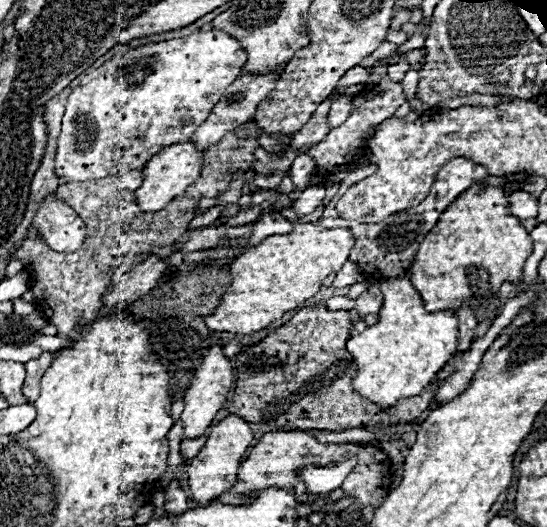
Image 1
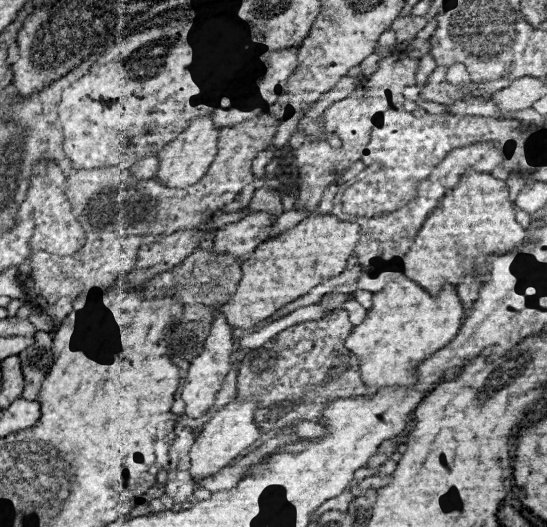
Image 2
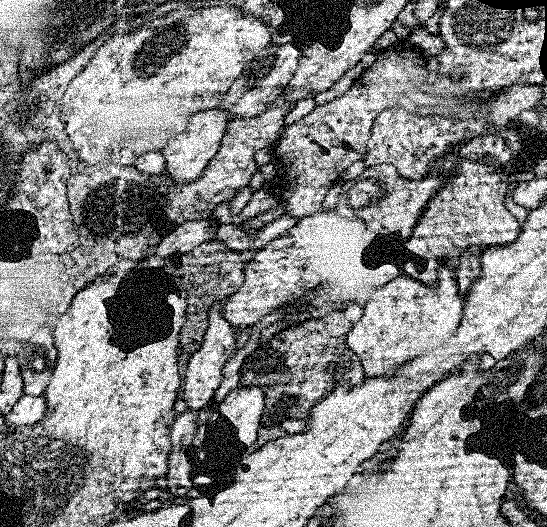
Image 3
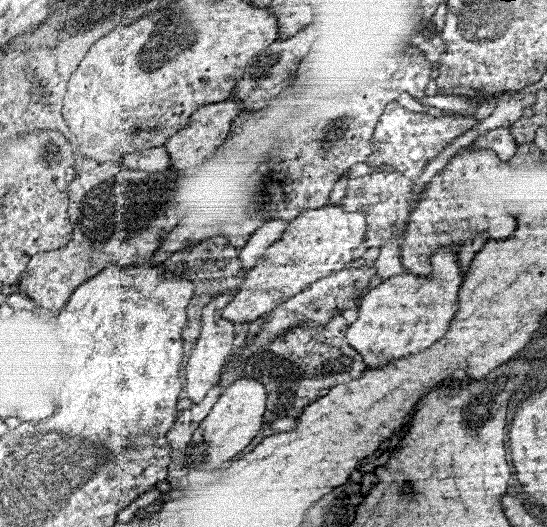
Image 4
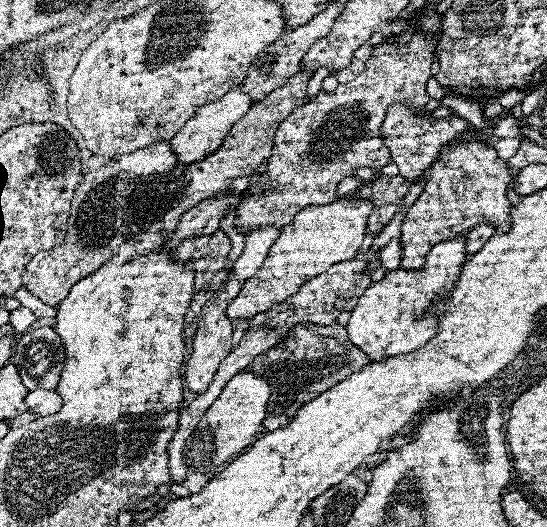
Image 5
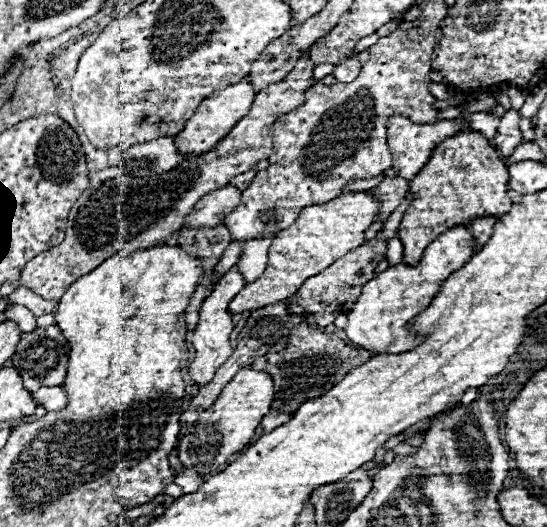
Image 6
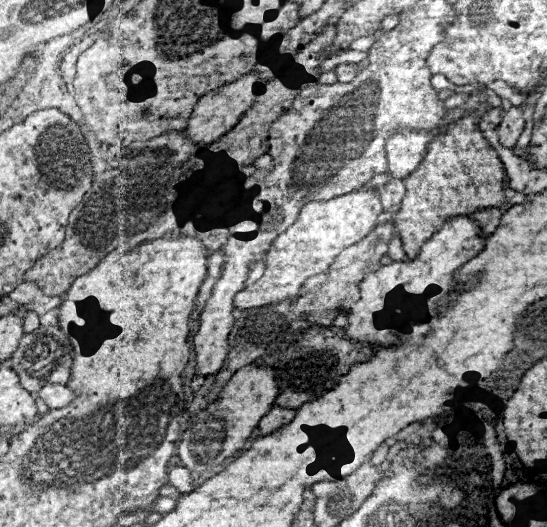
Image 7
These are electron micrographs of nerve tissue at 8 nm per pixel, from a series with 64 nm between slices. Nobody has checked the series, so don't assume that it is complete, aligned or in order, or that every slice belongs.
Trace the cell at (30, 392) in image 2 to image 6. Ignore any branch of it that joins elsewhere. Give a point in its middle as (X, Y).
(42, 357)

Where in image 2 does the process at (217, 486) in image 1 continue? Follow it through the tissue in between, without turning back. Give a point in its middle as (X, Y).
(233, 430)

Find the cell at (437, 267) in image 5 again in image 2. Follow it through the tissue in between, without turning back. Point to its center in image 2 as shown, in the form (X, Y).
(407, 327)

